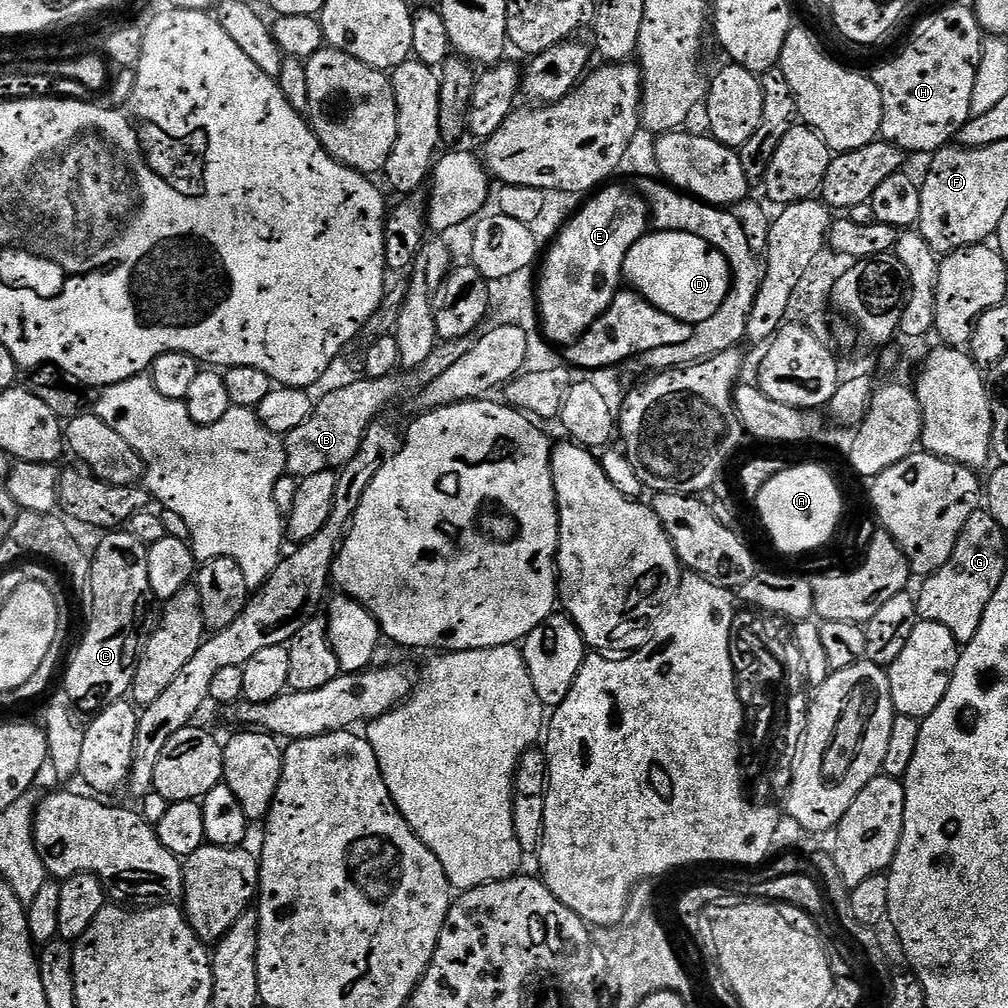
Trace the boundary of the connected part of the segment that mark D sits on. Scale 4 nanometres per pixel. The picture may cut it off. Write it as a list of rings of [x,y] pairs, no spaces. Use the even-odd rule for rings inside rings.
[[[649,231],[630,250],[624,259],[623,279],[628,280],[633,289],[653,304],[658,310],[672,315],[674,320],[695,326],[706,322],[706,318],[714,318],[718,306],[732,285],[732,274],[726,258],[716,248],[706,243],[702,238],[688,232]]]

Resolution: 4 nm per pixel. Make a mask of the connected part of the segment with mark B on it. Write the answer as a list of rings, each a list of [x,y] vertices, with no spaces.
[[[404,374],[382,378],[359,378],[325,394],[315,401],[310,418],[302,426],[283,433],[284,466],[292,476],[303,478],[339,470],[358,454],[366,430],[375,420],[381,419],[383,408],[388,408],[404,392],[408,380]]]

